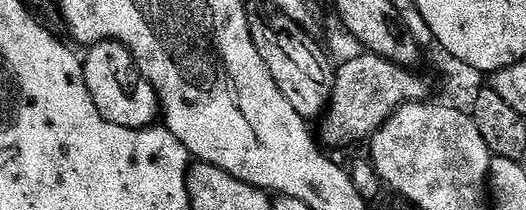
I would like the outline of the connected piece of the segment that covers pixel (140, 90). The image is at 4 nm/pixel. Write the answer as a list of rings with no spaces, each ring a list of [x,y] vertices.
[[[97,41],[95,45],[87,50],[84,61],[84,74],[88,80],[88,86],[92,92],[92,97],[96,101],[96,106],[101,109],[108,120],[115,125],[125,125],[128,129],[146,129],[153,124],[152,121],[161,116],[162,106],[159,96],[147,76],[143,72],[136,73],[137,58],[131,49],[121,41]]]

